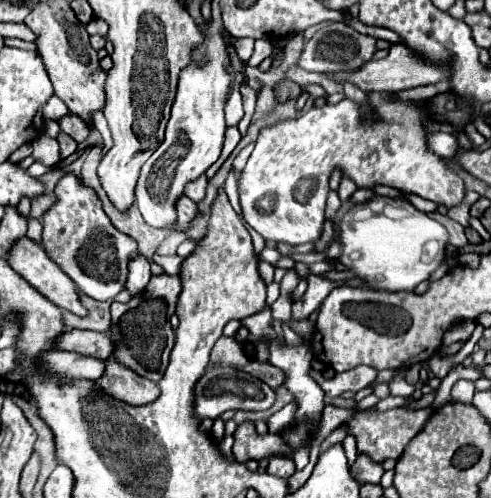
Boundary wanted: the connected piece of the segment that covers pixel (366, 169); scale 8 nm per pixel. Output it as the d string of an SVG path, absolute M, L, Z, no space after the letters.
M372 92L368 98L372 108L378 112L382 120L372 126L362 126L358 106L352 100L344 98L334 106L326 104L322 108L310 108L306 114L280 120L260 130L256 148L248 158L244 170L240 172L238 194L240 194L242 218L250 228L254 228L260 236L264 236L264 240L286 242L296 246L304 242L316 242L320 238L330 191L330 172L336 166L348 170L348 176L358 184L358 188L372 188L374 184L386 184L404 192L414 192L436 204L446 204L448 208L460 204L460 200L464 198L462 180L446 168L440 156L436 156L426 148L426 132L422 130L422 120L426 118L426 112L422 108L424 102L390 100L390 94L386 92L380 94Z

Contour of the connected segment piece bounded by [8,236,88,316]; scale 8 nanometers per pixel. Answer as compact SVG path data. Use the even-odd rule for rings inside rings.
M22 236L18 242L14 242L14 248L10 248L8 252L8 264L26 280L30 282L38 292L42 292L42 296L46 296L50 302L54 302L58 308L64 308L64 310L70 310L78 316L86 316L86 308L80 304L80 298L78 298L78 288L74 282L70 282L70 278L48 258L48 254L44 252L42 244L34 242L32 238L28 236Z

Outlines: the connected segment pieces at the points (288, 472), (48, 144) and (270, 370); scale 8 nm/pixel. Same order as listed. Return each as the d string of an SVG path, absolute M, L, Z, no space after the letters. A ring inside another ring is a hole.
M272 456L270 464L268 464L268 472L288 480L296 472L296 466L294 466L294 460L290 456Z
M40 136L32 142L32 158L36 162L42 162L44 166L54 166L58 164L62 158L60 158L60 148L58 148L58 142L54 138L48 138L48 136Z
M252 362L252 364L248 364L248 366L242 368L242 370L246 370L248 374L254 374L254 376L260 378L262 382L266 382L270 388L278 388L278 386L282 386L282 382L284 382L284 374L282 374L276 366L272 366L272 364Z

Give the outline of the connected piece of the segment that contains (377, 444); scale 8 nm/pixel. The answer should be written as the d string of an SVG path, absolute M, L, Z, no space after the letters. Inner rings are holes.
M394 408L388 412L360 412L356 414L348 426L350 426L350 434L356 436L358 442L358 452L368 454L372 460L382 462L386 458L400 458L404 448L408 446L408 442L422 430L422 426L426 424L426 420L430 418L432 408L422 408L422 410L404 410L404 408Z

